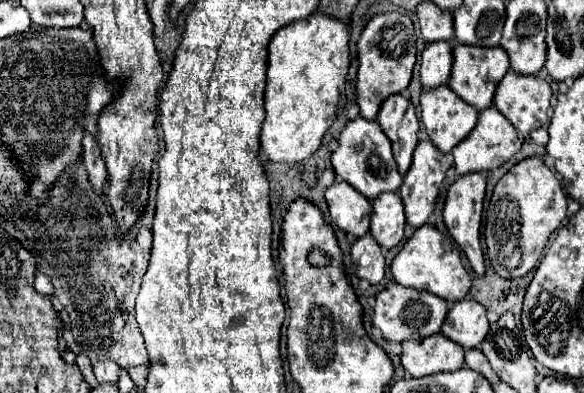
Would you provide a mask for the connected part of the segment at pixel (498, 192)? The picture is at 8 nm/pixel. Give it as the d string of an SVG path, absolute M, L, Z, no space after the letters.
M530 156L512 166L496 184L486 212L486 248L488 258L502 278L520 278L528 274L550 238L566 218L566 194L554 172L542 158Z

